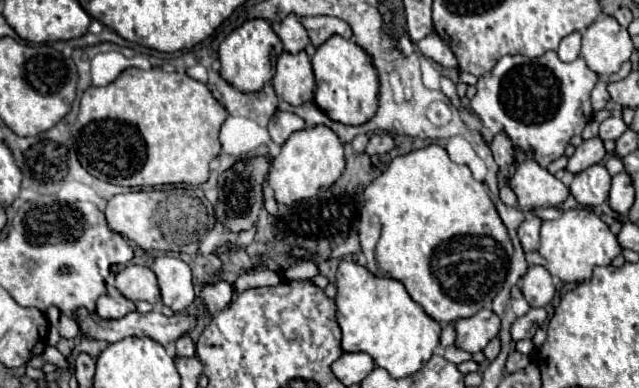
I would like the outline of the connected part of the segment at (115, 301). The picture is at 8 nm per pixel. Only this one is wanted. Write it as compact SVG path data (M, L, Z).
M102 295L98 299L98 313L102 313L102 319L122 319L126 313L136 311L134 301L126 299L124 295L118 297L110 297L110 295Z

